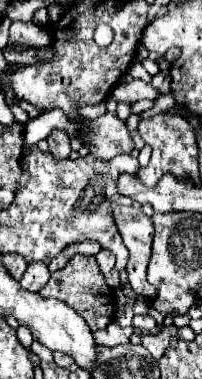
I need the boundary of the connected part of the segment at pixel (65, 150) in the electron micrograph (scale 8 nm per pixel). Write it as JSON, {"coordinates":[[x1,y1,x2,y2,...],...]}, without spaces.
{"coordinates":[[53,130,47,136,47,142,49,142,49,152,51,152,51,156,55,156,55,160,69,158,71,146,69,146,69,136,65,130]]}

